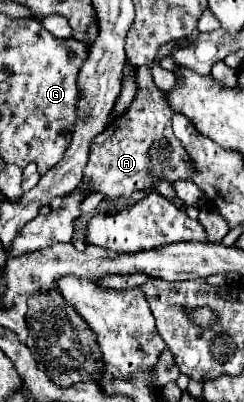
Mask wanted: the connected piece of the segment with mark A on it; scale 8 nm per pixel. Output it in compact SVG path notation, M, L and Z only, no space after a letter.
M148 66L138 68L136 88L138 88L138 92L130 104L130 110L126 110L124 114L114 118L104 128L104 132L94 136L94 140L90 142L90 156L88 156L88 162L84 168L82 182L90 184L90 192L102 192L108 200L130 198L134 192L152 190L152 186L156 190L158 182L162 182L162 180L172 182L172 184L178 180L190 180L190 168L194 168L194 164L190 164L190 156L186 156L186 148L182 148L182 144L178 144L178 140L174 138L174 132L170 132L172 112L170 112L170 108L166 108L166 100L162 100L162 90L154 84Z

